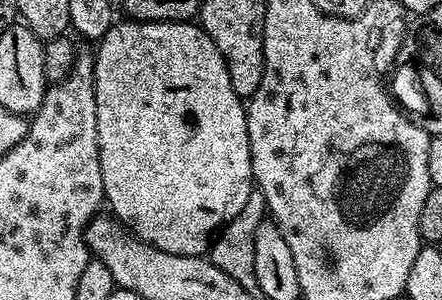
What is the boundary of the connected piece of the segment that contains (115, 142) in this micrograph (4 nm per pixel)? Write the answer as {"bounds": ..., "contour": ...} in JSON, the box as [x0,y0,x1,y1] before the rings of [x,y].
{"bounds":[97,20,254,255],"contour":[[[120,20],[97,46],[98,152],[111,213],[140,241],[154,244],[162,252],[203,255],[213,235],[231,218],[239,218],[242,204],[254,189],[246,106],[230,84],[222,52],[195,21]]]}

